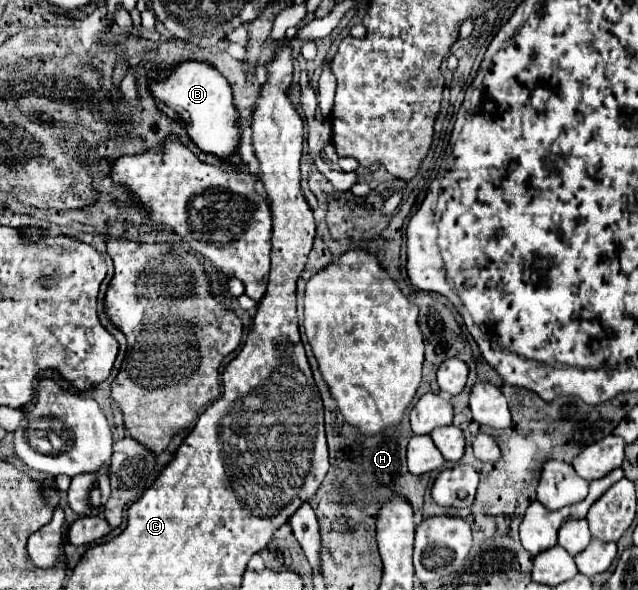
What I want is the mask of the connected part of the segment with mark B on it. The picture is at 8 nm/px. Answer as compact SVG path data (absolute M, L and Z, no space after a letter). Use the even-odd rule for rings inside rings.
M181 62L173 72L151 72L151 92L159 102L159 110L169 118L177 118L185 124L191 140L205 152L213 152L219 158L229 158L239 148L237 118L239 112L233 106L229 82L209 64Z

